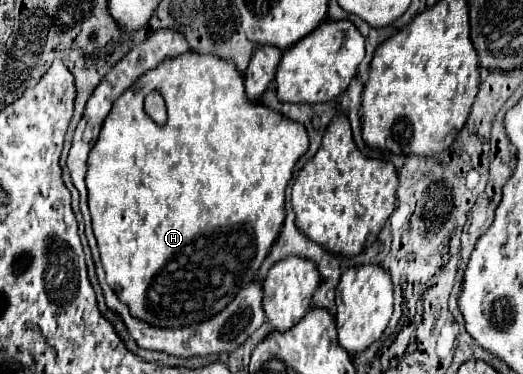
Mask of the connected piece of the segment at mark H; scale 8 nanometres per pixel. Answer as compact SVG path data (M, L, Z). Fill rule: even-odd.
M186 52L174 60L166 60L166 64L160 64L158 68L154 68L154 72L142 76L142 80L138 80L138 84L134 84L130 92L124 92L118 98L114 112L110 112L110 116L106 118L106 124L102 126L102 132L90 152L86 186L88 186L88 206L92 214L94 236L98 240L100 258L106 270L106 282L116 292L116 296L124 304L128 304L130 314L150 326L178 328L178 326L200 324L204 320L210 320L210 316L222 312L222 308L226 308L230 300L234 300L234 296L254 280L254 274L258 272L262 260L270 252L270 246L274 244L284 224L284 190L292 178L296 162L306 150L308 150L308 134L304 126L300 122L286 120L282 114L266 108L264 104L248 102L244 94L242 74L234 68L234 64L218 60L216 56ZM154 90L158 90L166 100L168 122L164 126L158 126L144 112L144 98Z

